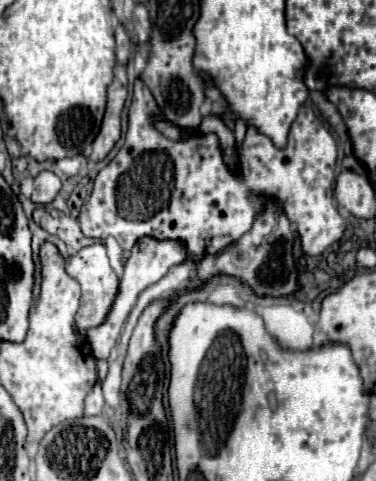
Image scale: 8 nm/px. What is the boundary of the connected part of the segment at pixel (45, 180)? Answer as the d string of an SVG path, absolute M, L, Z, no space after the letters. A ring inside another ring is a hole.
M42 171L38 177L34 177L34 191L32 201L38 205L50 203L60 191L60 179L52 171Z

